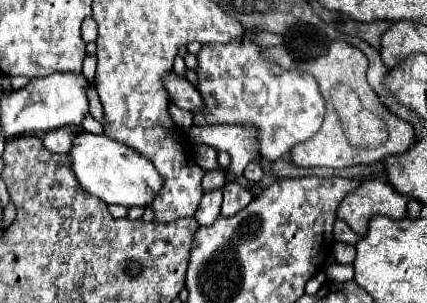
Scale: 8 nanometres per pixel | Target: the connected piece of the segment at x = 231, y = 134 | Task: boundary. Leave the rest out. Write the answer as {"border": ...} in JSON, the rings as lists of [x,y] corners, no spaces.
{"border":[[[236,125],[193,126],[189,131],[190,138],[196,144],[207,144],[217,151],[232,153],[232,163],[226,171],[226,183],[234,181],[242,175],[244,167],[260,157],[256,155],[256,137],[252,137],[252,129],[236,129]]]}

